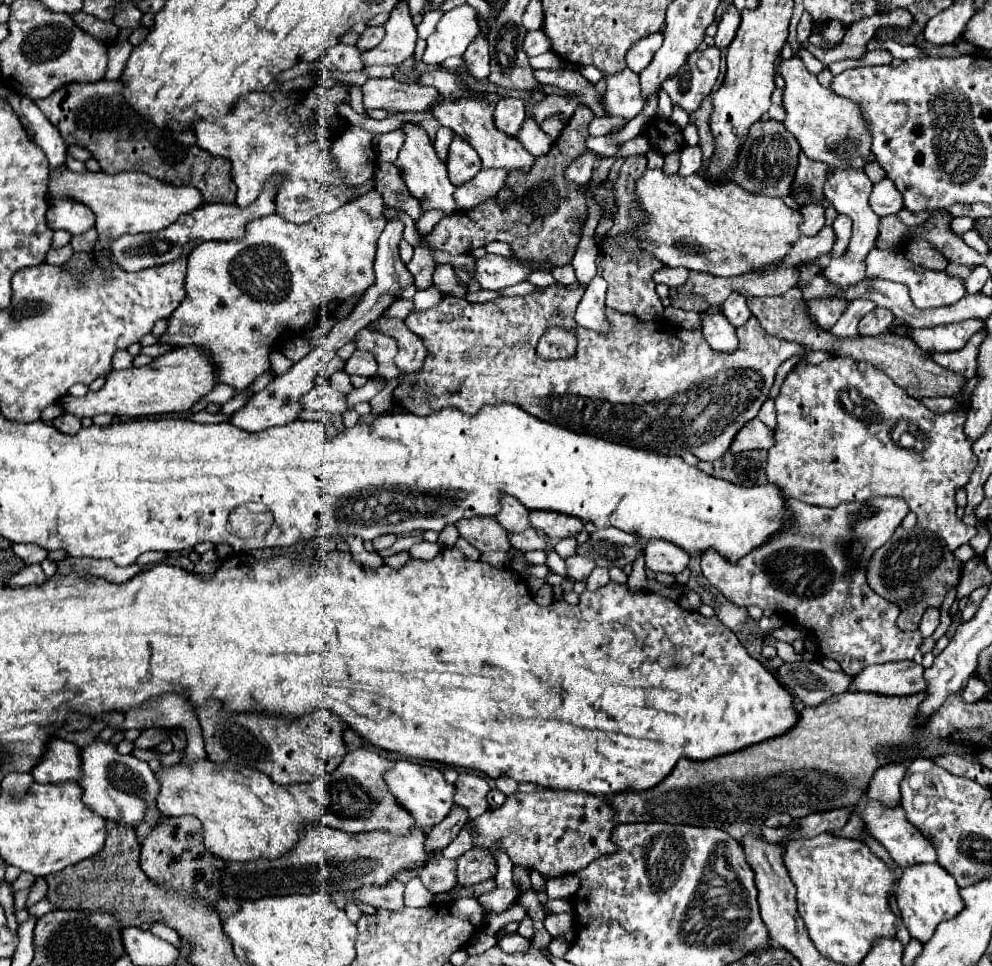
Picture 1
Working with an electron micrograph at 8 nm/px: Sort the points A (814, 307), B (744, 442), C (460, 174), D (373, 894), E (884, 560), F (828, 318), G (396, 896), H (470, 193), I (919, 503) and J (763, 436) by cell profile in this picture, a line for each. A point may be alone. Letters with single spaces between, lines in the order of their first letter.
A F
B J
C
D G
E
H
I

